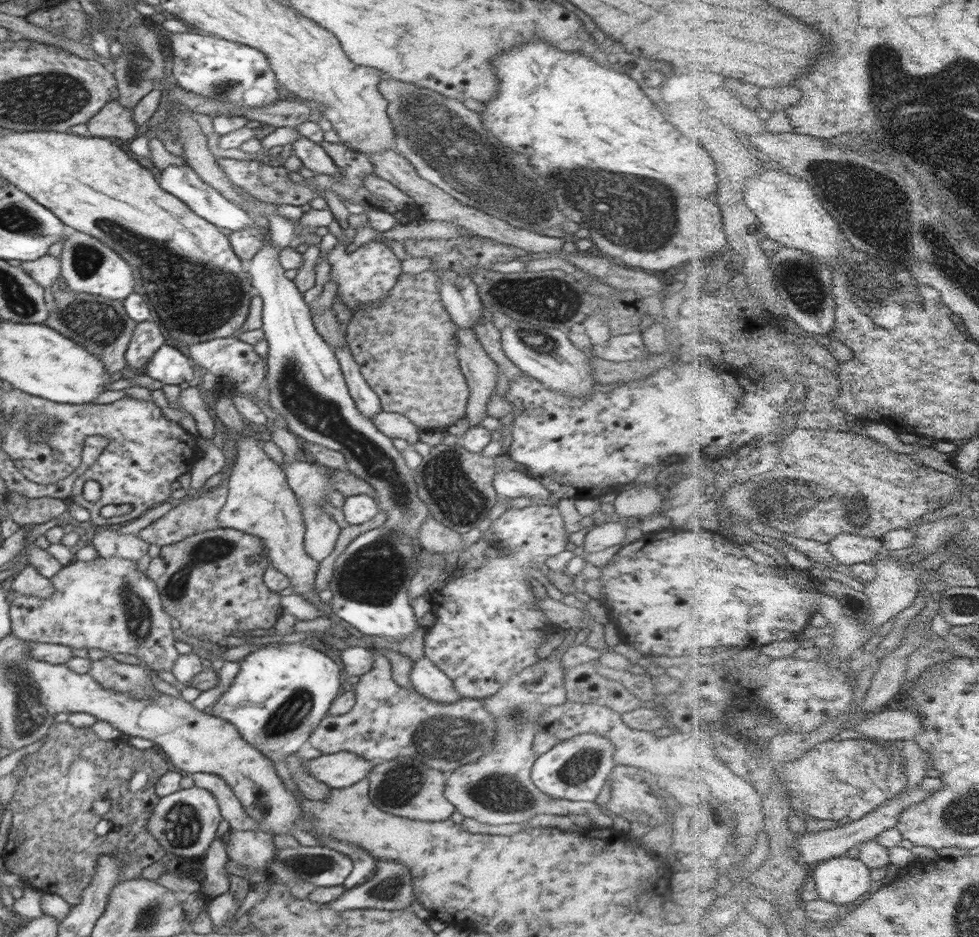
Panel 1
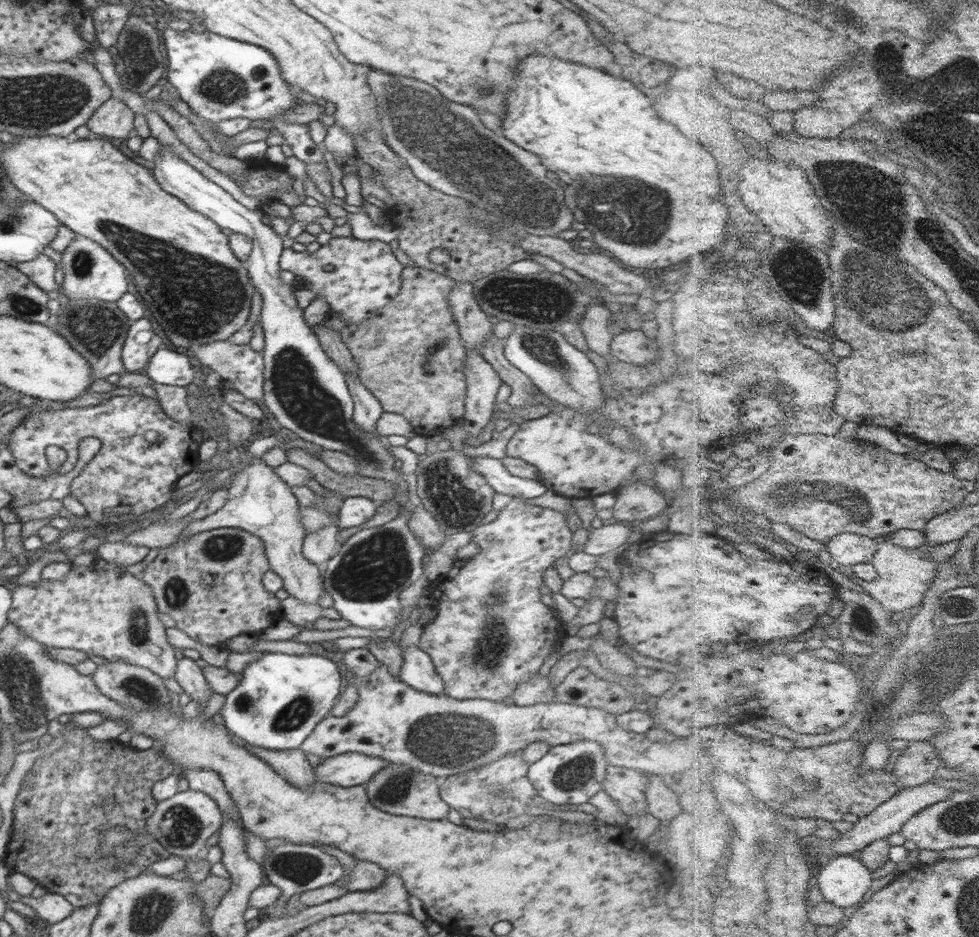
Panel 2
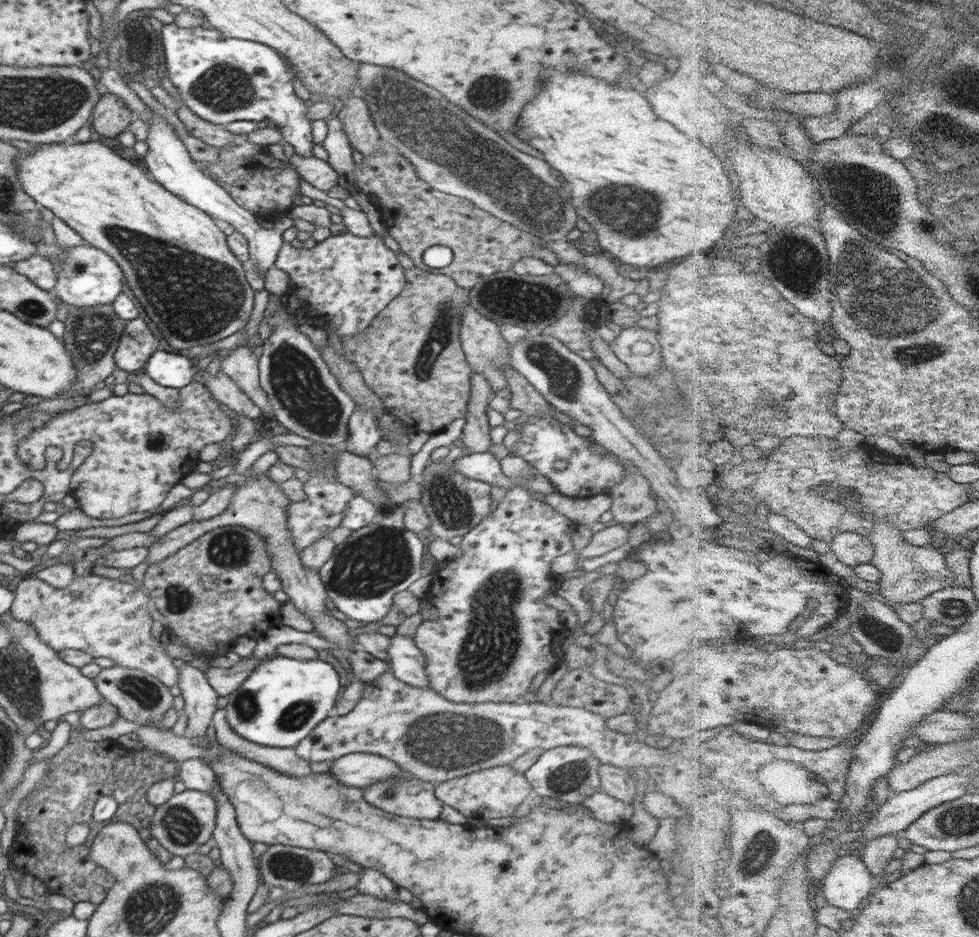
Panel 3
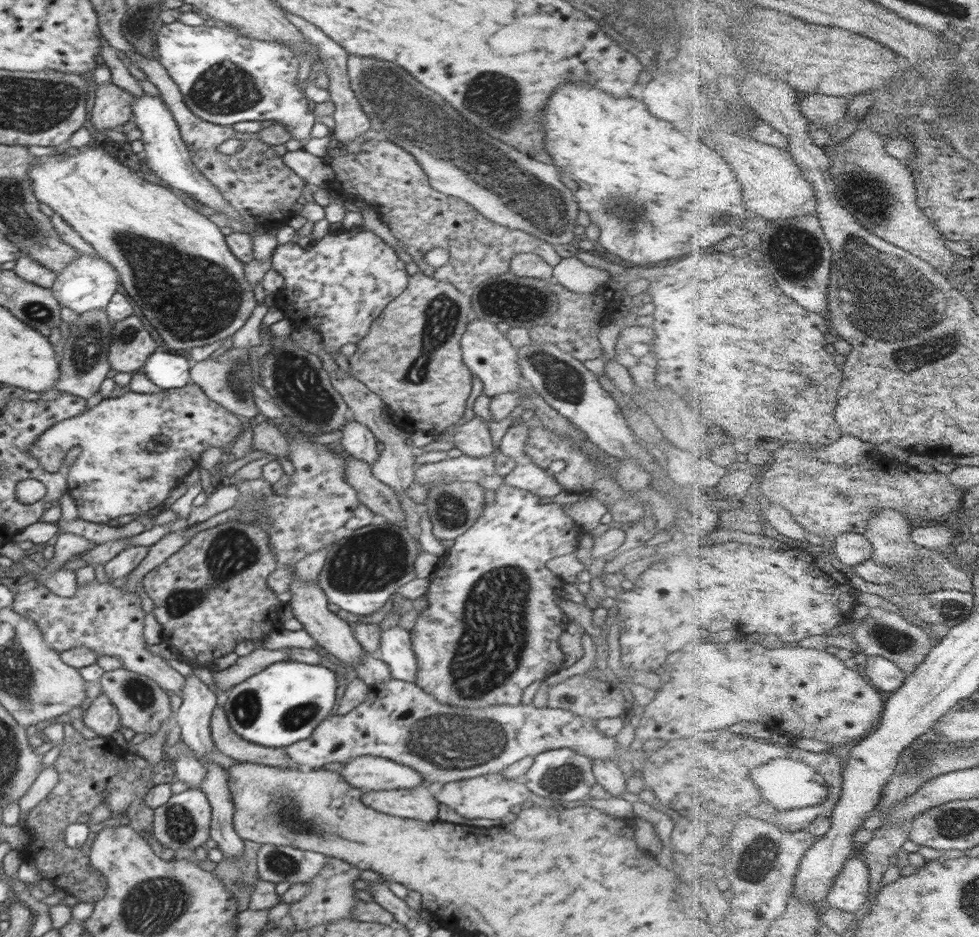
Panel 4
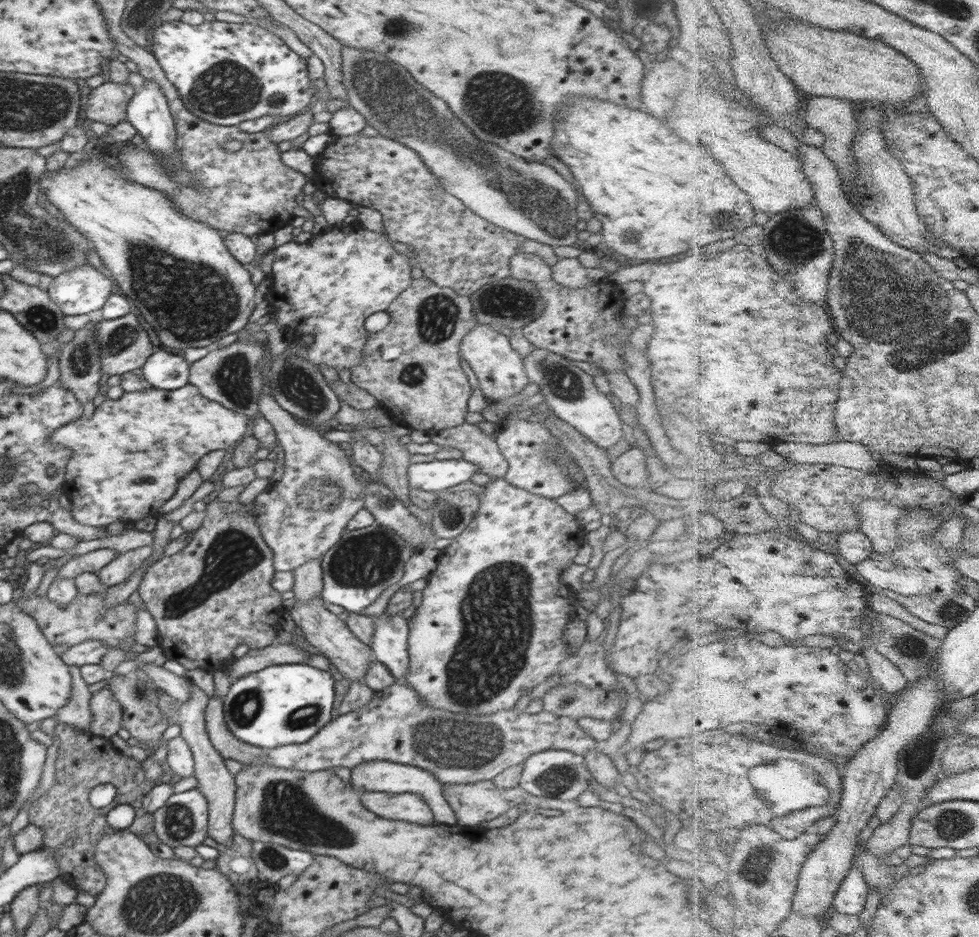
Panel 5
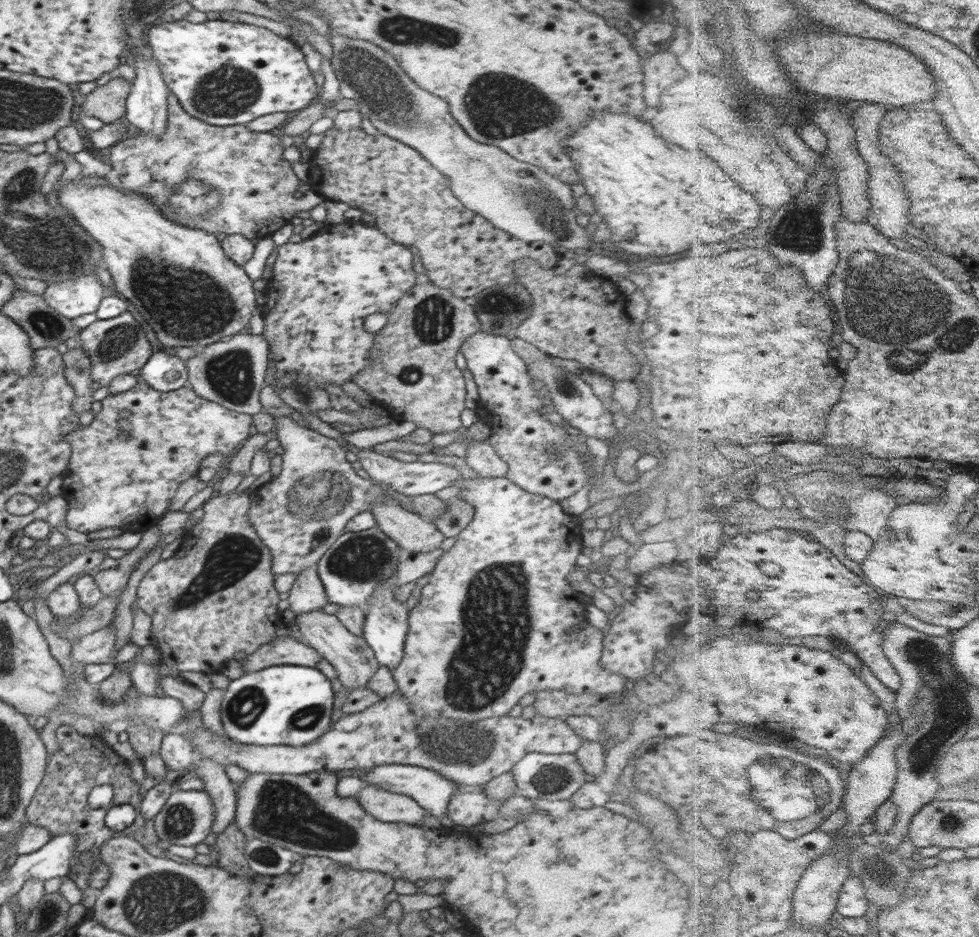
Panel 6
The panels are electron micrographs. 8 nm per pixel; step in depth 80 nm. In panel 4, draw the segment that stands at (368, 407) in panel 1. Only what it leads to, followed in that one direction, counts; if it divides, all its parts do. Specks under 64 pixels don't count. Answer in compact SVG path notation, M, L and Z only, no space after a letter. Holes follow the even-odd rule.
M350 419L343 430L341 444L348 454L368 463L371 467L375 460L379 457L379 452L376 450L377 438L374 433L361 422Z

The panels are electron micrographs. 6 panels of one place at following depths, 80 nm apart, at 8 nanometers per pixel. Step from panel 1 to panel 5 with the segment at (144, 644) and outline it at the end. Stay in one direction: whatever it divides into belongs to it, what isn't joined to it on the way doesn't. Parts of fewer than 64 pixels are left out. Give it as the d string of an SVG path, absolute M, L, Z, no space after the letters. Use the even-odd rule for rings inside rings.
M36 590L26 599L18 591L14 601L16 606L37 620L37 626L41 628L50 644L65 644L71 647L85 640L99 640L104 642L108 650L112 650L119 644L124 644L123 650L126 652L126 660L140 660L140 654L135 654L130 649L136 643L134 633L137 609L129 600L112 607L112 609L106 609L104 607L106 606L105 596L105 592L90 595L78 594L76 599L70 602L70 605L60 607L48 598L40 598ZM140 661L140 665L136 670L146 672L146 675L153 680L153 684L158 689L167 693L168 696L172 696L179 703L185 702L191 696L193 683L186 676L172 674L172 672L166 671L163 666L155 666L145 661Z

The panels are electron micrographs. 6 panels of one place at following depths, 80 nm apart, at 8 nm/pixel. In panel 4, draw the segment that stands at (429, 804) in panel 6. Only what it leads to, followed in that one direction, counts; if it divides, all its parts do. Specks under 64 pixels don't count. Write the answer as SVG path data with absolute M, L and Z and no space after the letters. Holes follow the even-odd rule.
M359 756L342 764L344 769L340 774L343 779L364 792L416 788L429 784L417 770L380 756Z

